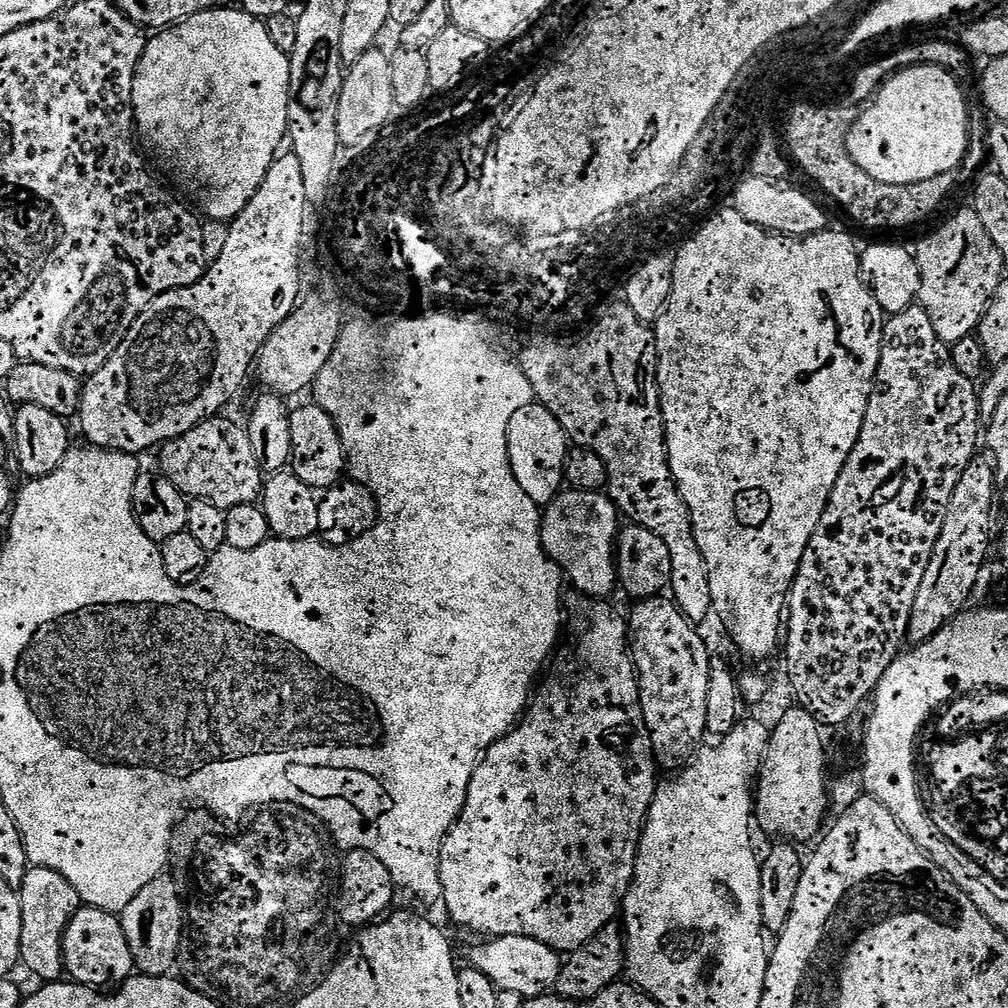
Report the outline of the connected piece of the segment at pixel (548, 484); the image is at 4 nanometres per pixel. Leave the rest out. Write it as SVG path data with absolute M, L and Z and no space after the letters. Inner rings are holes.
M534 402L530 406L522 406L518 410L518 414L514 414L514 418L510 418L508 423L508 457L522 490L526 490L526 494L530 494L534 503L547 506L560 495L566 484L569 455L568 432L560 425L558 418L554 418L554 414L550 414L550 410L545 408L543 404Z

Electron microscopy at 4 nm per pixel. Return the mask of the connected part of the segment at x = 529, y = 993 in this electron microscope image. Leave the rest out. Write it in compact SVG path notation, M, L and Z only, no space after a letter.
M493 936L480 943L484 944L469 950L467 963L482 970L501 993L517 992L520 998L535 998L555 989L562 967L561 953L555 948L525 936Z

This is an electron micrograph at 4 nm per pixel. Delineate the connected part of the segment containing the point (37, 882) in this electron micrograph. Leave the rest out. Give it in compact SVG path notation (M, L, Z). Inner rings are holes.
M29 867L18 889L22 906L22 946L20 958L40 982L56 982L64 970L64 935L74 914L80 909L80 895L62 874L49 868Z

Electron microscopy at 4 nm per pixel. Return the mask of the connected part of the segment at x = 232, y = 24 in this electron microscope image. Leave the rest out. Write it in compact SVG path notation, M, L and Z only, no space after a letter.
M229 6L227 8L207 8L179 24L171 25L163 30L157 31L149 39L148 45L144 47L144 56L140 60L140 66L136 69L134 78L134 90L132 91L132 111L134 113L134 124L140 132L156 147L156 152L172 167L176 180L192 196L200 199L204 207L203 215L212 220L225 220L231 222L240 216L246 206L258 194L258 186L266 178L270 166L274 163L278 153L281 151L280 143L285 143L288 136L288 103L290 102L290 56L289 53L278 50L274 41L270 39L268 25L265 21L246 14L239 7Z

